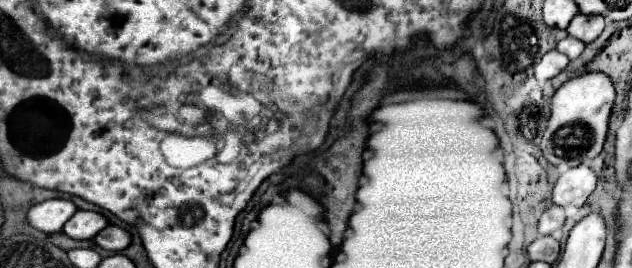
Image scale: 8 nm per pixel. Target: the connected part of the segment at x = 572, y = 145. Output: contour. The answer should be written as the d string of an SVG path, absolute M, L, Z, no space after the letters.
M584 73L564 83L552 97L552 115L542 135L540 149L550 165L558 165L560 159L594 159L604 145L608 133L608 117L616 91L612 81L604 73Z

